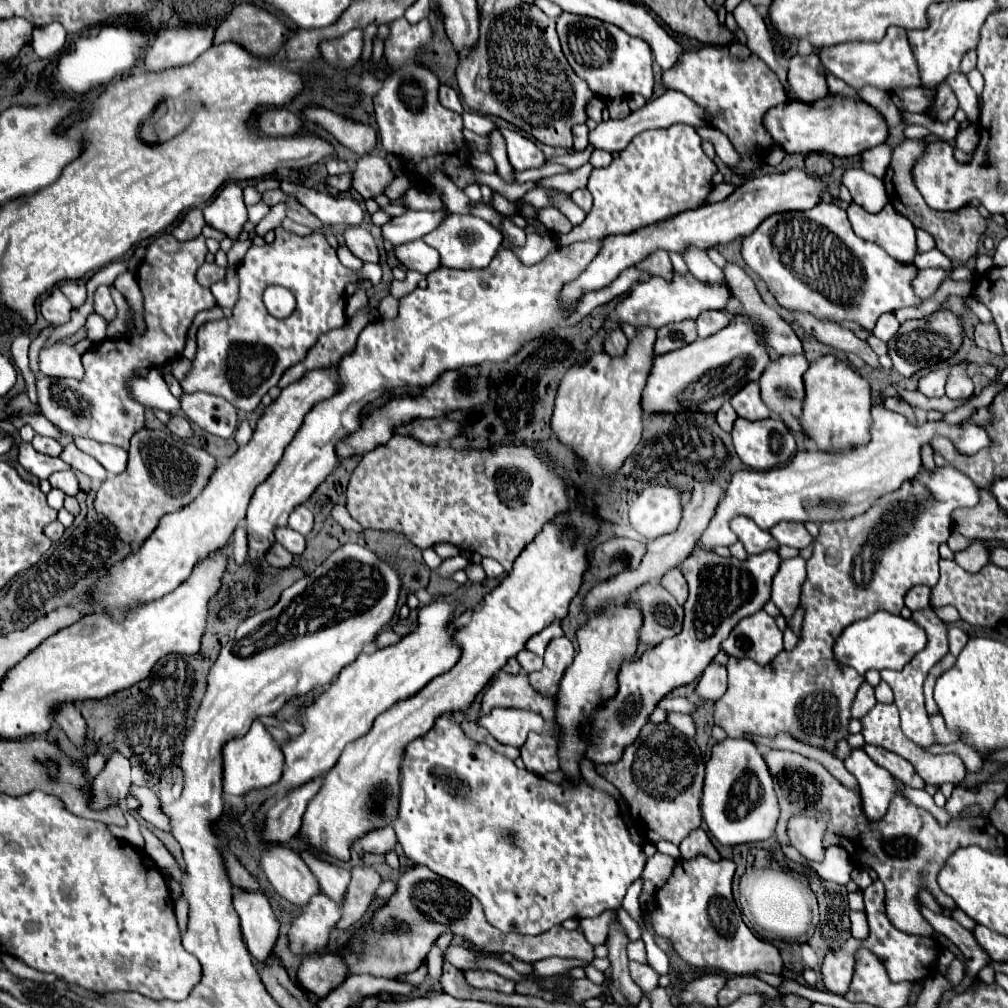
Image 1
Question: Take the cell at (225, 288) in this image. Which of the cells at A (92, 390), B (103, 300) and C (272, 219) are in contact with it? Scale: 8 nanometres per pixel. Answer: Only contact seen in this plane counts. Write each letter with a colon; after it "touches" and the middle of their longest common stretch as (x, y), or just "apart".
A: touches (213, 296)
B: apart
C: apart

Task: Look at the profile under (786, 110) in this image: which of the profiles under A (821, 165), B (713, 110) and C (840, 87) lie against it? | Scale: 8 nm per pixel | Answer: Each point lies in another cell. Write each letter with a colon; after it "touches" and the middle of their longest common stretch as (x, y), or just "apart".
A: touches (819, 152)
B: touches (763, 121)
C: touches (843, 95)

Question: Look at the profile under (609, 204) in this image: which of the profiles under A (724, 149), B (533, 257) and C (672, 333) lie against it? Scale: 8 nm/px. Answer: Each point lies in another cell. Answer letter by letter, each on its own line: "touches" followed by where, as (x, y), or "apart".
A: touches (698, 134)
B: touches (554, 239)
C: apart

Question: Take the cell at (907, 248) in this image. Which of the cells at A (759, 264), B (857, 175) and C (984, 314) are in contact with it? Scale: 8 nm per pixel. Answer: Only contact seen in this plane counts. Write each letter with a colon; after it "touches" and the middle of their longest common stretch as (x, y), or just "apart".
A: touches (873, 242)
B: touches (868, 210)
C: apart

